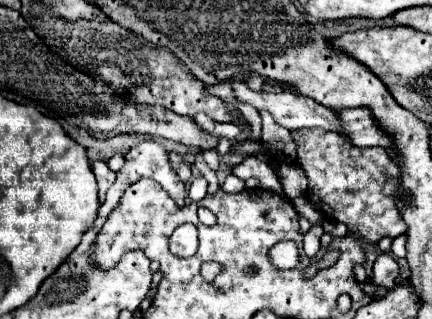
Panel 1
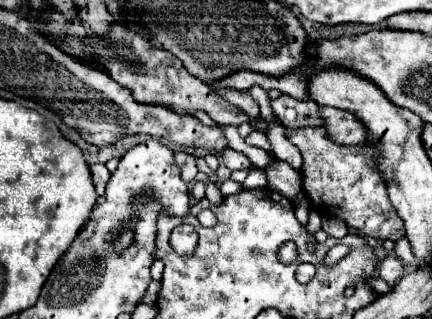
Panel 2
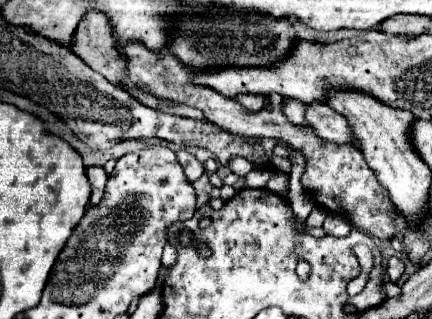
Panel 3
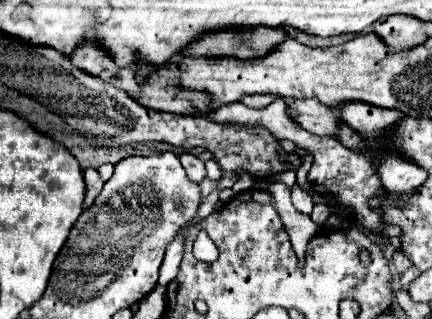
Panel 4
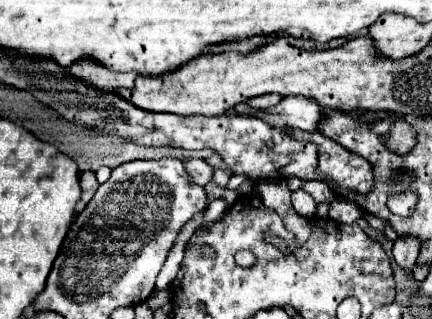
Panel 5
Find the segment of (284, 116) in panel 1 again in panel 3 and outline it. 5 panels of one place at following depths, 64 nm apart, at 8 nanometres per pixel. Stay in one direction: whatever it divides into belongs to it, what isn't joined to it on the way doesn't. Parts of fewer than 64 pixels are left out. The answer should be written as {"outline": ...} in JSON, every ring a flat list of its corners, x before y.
{"outline":[[284,98,284,102,282,102,282,112,284,112,284,116,288,118,288,122,292,122,292,124,296,124,296,126,300,126,300,124,306,122,306,118,304,118,306,108,308,108,308,104,304,104,304,102,300,102,300,100]]}

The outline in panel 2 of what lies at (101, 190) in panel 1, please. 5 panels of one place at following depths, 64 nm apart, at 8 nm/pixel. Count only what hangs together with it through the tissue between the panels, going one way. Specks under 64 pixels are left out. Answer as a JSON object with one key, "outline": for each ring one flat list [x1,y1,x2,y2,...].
{"outline":[[90,164,90,172,96,184,96,192,98,192,98,204,104,202,104,188,108,184,108,180,112,178,112,172,106,168,106,164]]}

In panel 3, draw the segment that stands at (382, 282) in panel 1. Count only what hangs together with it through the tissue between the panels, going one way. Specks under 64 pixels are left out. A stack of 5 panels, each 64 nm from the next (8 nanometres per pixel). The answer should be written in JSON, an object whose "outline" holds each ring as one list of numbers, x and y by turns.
{"outline":[[392,256,392,258,388,260,388,264,386,264,386,276,388,276,392,282,396,282,402,274,404,274,404,262,402,262,398,256]]}

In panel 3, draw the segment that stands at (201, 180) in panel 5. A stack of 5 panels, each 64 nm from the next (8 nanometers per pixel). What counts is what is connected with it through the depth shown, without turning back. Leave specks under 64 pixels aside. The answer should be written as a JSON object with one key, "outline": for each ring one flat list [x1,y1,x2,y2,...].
{"outline":[[180,150,180,152,178,152,178,162,182,164,184,174,186,174,186,178,188,178,190,182,198,180,198,178,202,176,202,172,204,172,204,166,196,160,196,156,192,156,192,154,186,152,186,150]]}

